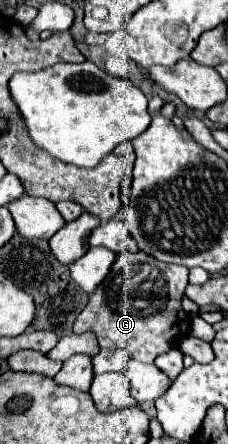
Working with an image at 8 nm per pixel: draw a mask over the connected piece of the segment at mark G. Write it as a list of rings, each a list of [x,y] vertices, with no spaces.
[[[144,251],[122,253],[108,277],[90,295],[88,305],[74,323],[74,333],[92,331],[100,349],[124,349],[134,359],[152,363],[190,329],[188,315],[180,307],[186,285],[188,267],[162,263]]]

